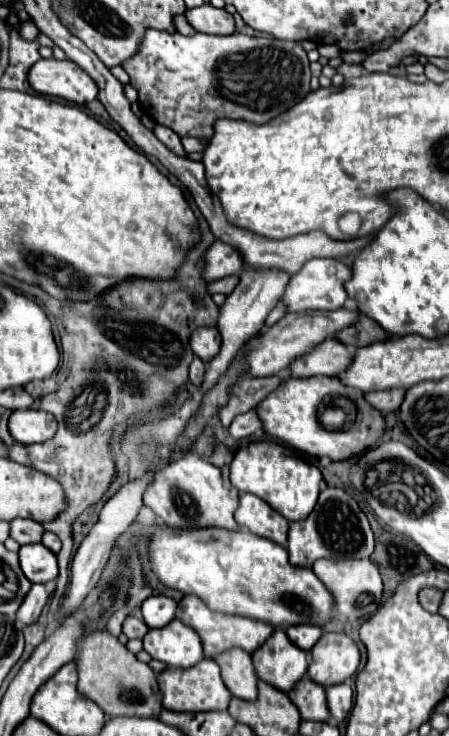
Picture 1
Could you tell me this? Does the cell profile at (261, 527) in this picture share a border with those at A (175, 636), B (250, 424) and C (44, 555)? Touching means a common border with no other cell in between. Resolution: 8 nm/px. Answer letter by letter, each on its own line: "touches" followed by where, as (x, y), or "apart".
A: apart
B: apart
C: apart

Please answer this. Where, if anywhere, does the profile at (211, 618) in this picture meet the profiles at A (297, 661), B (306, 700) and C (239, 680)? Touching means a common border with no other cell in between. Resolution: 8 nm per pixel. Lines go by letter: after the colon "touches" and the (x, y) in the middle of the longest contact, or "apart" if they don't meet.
A: touches (263, 643)
B: apart
C: touches (234, 648)

